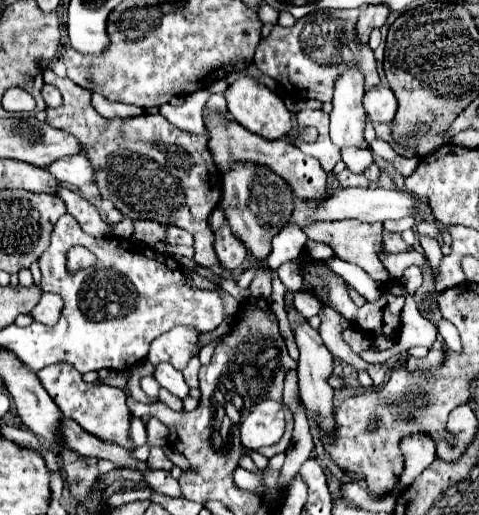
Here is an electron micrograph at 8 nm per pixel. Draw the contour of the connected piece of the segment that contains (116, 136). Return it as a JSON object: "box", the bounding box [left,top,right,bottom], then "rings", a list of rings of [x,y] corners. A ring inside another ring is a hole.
{"box":[45,71,225,277],"rings":[[[45,71],[45,83],[55,85],[63,95],[59,109],[47,109],[47,123],[77,137],[81,151],[95,169],[95,185],[103,199],[109,199],[125,217],[153,219],[161,225],[177,225],[195,237],[195,261],[213,269],[220,277],[225,269],[213,251],[209,215],[221,201],[219,169],[207,149],[207,137],[191,135],[173,127],[161,113],[139,117],[105,119],[91,105],[91,91],[67,77]]]}

